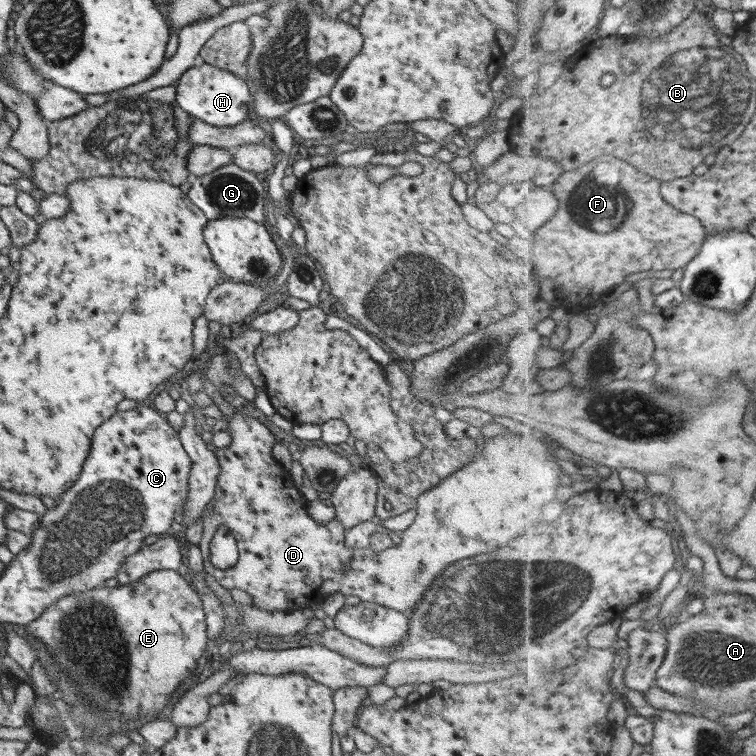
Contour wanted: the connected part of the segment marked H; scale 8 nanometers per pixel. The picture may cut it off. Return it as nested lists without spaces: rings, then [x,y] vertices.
[[[196,60],[193,67],[177,78],[175,85],[175,103],[194,120],[217,127],[236,126],[247,120],[250,94],[240,76]]]

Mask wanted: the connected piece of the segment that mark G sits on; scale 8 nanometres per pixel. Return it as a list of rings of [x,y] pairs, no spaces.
[[[231,163],[213,170],[209,174],[192,178],[186,196],[195,207],[203,212],[207,220],[230,216],[231,218],[245,217],[253,222],[263,223],[265,193],[265,182],[259,182],[255,173],[241,170]]]

